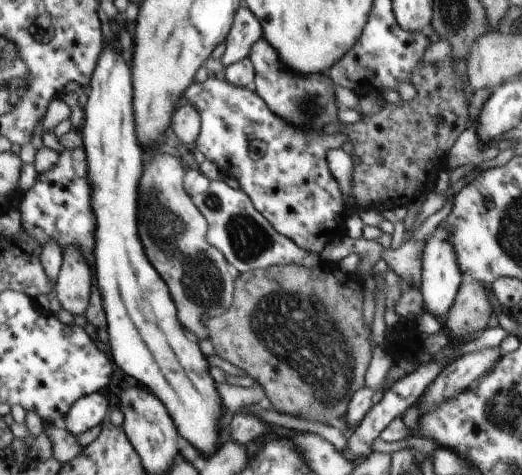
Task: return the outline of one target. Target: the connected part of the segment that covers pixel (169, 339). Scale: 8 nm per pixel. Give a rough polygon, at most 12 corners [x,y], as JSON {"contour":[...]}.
{"contour":[[103,41],[80,127],[114,363],[217,453],[221,397],[137,229],[131,71]]}

